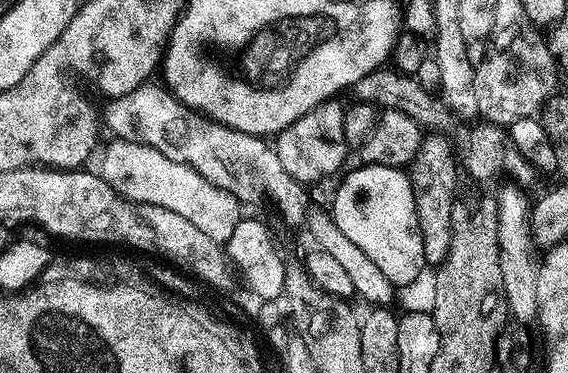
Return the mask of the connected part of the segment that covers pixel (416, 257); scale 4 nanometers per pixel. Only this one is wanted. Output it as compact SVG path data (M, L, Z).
M358 165L358 170L353 170L341 182L341 187L337 190L337 195L333 198L333 218L332 225L339 228L339 232L343 232L343 236L347 236L347 240L351 240L351 244L359 244L359 252L364 252L366 256L379 268L379 272L383 272L383 276L387 276L387 280L392 282L394 287L409 286L421 274L421 269L426 269L427 263L424 256L424 238L420 234L419 216L416 214L416 192L413 190L410 175L404 169L396 166L376 166L376 165Z

